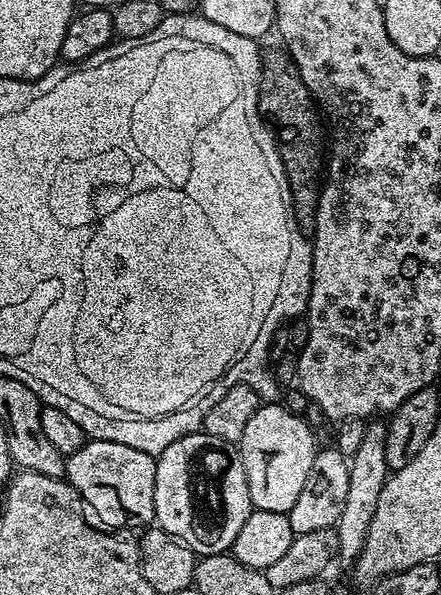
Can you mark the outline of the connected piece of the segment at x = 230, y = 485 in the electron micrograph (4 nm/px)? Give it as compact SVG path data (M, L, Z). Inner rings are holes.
M204 430L191 432L189 435L179 438L179 442L171 442L171 446L167 446L167 450L163 450L161 455L156 457L157 469L155 470L155 524L167 534L171 534L177 540L182 540L188 548L198 557L203 556L220 556L228 553L235 542L235 534L239 534L239 529L243 526L243 522L247 522L250 512L254 511L251 502L251 494L247 490L247 474L243 470L243 462L241 461L241 453L237 444L228 444L223 442L223 438L215 438L211 434L207 434Z

